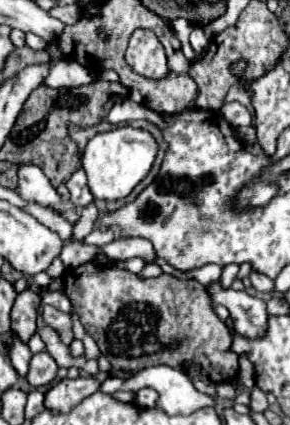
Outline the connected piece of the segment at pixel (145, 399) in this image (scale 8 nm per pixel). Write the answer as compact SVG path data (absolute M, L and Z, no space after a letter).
M151 387L139 389L139 391L137 391L137 401L139 401L139 407L143 407L143 409L155 407L155 401L157 401L157 391L155 391L155 389L151 389Z

